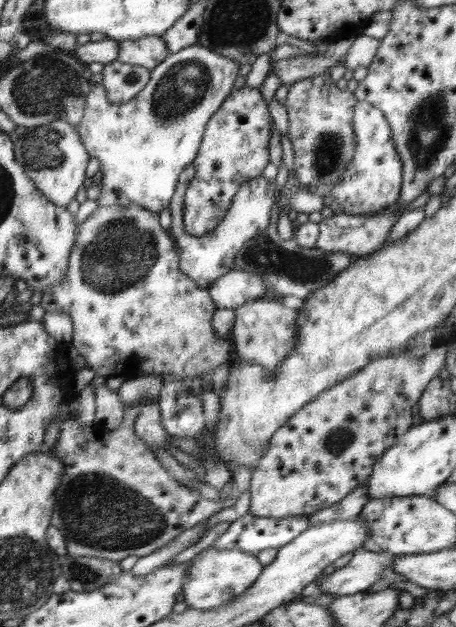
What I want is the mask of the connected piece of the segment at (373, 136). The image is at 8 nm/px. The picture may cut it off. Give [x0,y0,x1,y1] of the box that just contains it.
[323,101,403,213]

